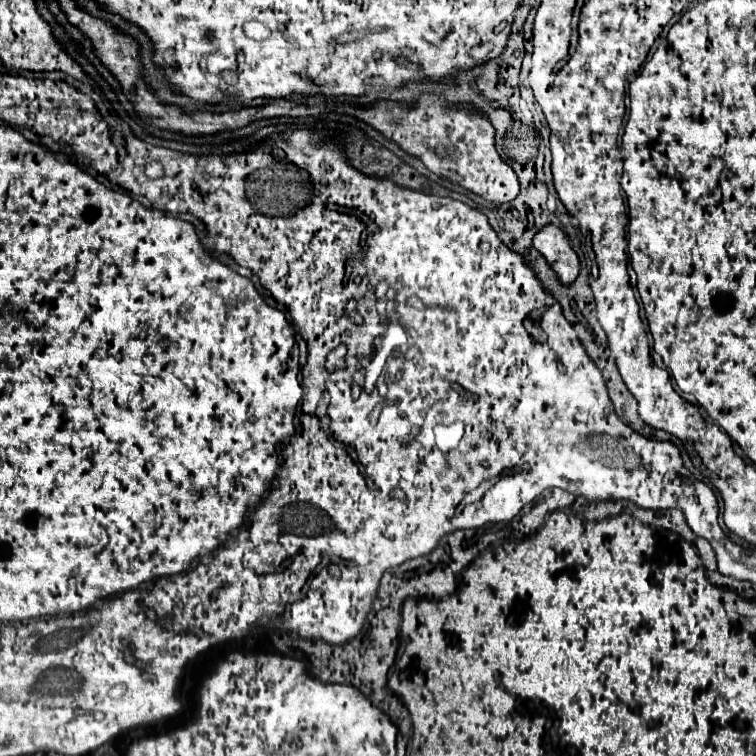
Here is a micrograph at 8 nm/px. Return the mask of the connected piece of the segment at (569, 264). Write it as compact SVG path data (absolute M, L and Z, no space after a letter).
M552 224L542 228L534 236L534 248L546 258L548 266L556 270L564 286L570 286L576 280L580 272L580 262L562 228L556 228Z

